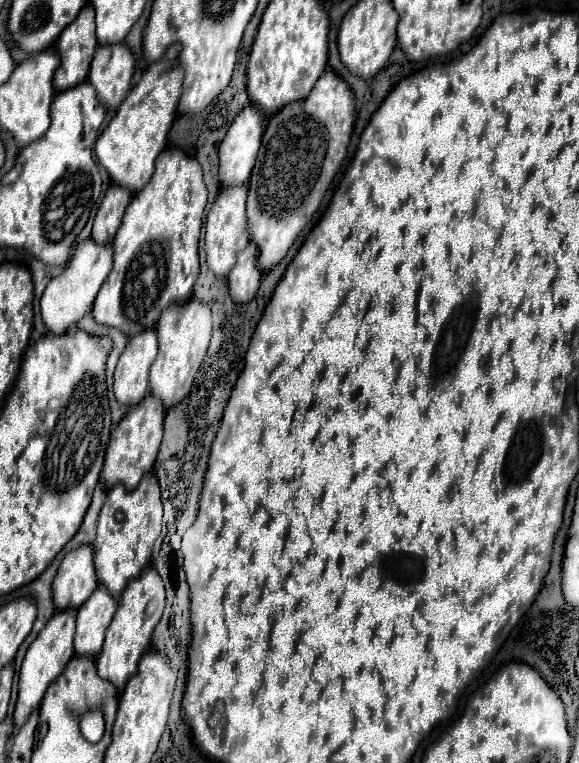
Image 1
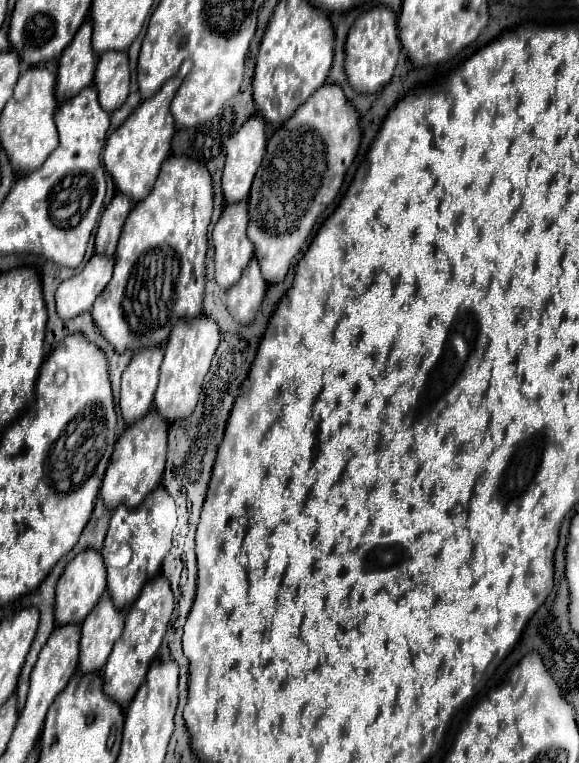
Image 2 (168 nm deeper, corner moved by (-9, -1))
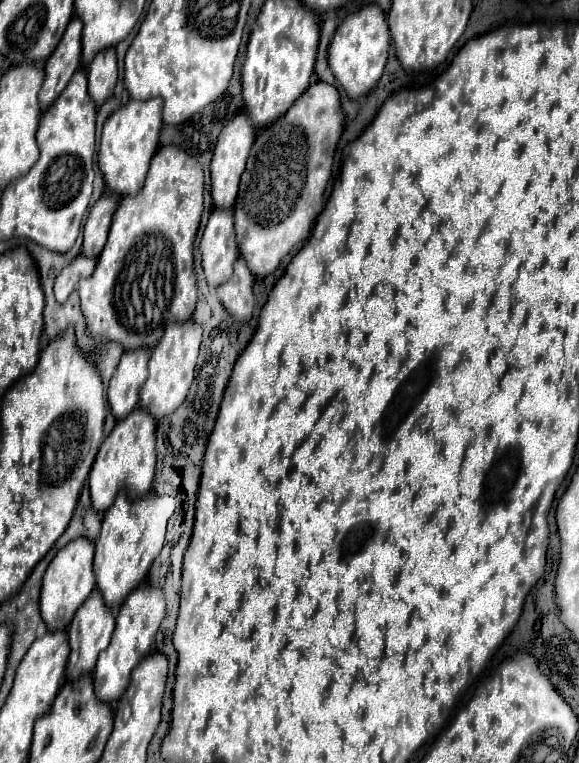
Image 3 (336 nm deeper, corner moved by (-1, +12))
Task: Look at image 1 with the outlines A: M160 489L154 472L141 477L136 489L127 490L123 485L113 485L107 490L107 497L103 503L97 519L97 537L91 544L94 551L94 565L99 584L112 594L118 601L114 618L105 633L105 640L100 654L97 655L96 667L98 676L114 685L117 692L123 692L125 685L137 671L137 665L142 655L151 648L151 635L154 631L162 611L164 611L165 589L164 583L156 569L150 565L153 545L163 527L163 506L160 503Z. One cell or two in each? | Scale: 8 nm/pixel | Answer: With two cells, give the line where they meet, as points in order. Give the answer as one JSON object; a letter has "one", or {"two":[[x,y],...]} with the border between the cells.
{"A":{"two":[[149,565],[126,587],[118,600]]}}

